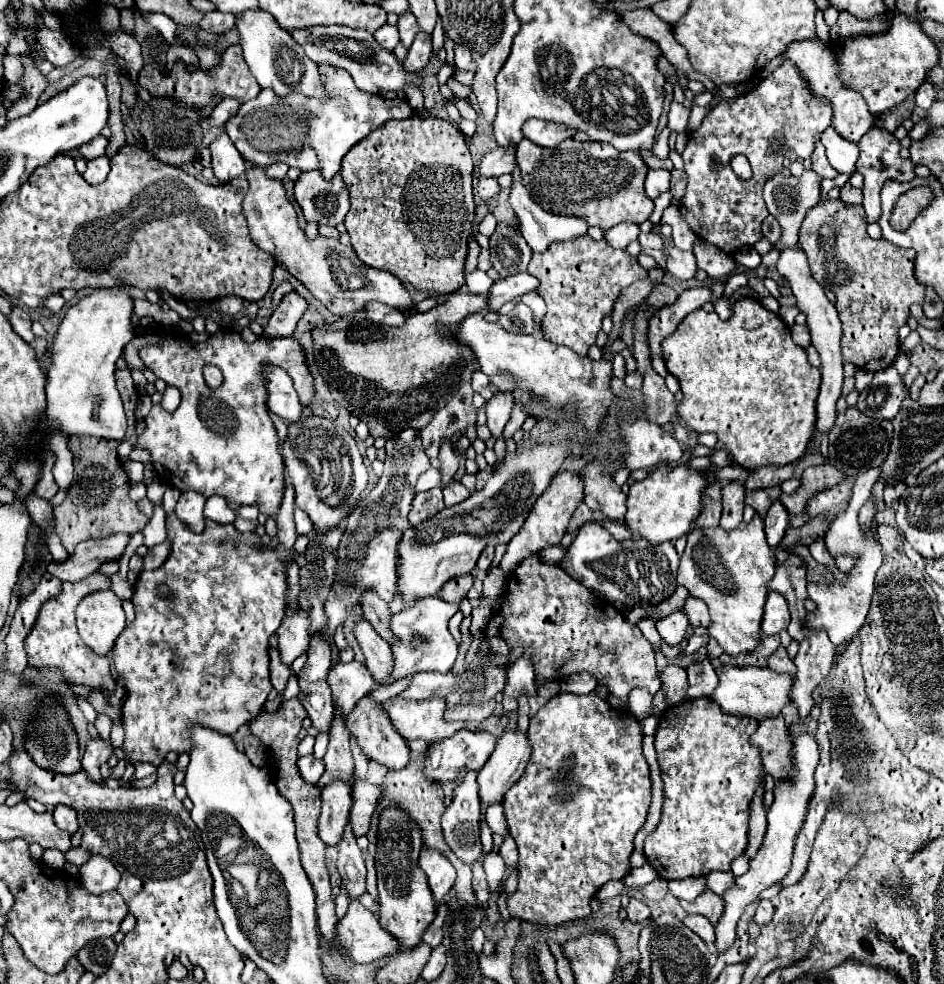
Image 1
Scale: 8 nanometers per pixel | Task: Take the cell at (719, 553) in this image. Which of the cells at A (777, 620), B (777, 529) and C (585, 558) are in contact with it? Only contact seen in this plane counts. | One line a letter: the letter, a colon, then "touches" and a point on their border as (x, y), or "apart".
A: touches (763, 613)
B: touches (766, 537)
C: touches (677, 570)

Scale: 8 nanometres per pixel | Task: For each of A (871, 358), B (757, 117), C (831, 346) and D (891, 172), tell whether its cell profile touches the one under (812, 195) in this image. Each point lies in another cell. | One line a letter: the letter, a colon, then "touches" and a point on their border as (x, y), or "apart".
A: touches (804, 218)
B: touches (762, 192)
C: touches (788, 246)
D: apart

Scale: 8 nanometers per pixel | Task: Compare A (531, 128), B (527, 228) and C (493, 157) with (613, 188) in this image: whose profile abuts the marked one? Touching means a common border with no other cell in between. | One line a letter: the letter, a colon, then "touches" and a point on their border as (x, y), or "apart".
A: touches (546, 146)
B: touches (541, 206)
C: touches (515, 156)

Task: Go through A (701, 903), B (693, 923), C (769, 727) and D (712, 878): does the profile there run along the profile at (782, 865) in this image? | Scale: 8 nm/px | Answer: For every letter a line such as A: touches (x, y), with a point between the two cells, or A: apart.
A: touches (722, 911)
B: touches (715, 935)
C: touches (792, 762)
D: touches (729, 886)

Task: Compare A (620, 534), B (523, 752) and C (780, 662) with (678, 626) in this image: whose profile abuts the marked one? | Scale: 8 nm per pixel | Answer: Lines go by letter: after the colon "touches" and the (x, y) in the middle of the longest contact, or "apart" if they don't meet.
A: apart
B: apart
C: apart

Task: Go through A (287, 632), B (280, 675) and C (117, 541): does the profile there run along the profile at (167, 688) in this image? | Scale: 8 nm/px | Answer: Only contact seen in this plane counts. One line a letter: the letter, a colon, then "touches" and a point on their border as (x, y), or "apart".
A: touches (280, 624)
B: touches (269, 668)
C: apart

